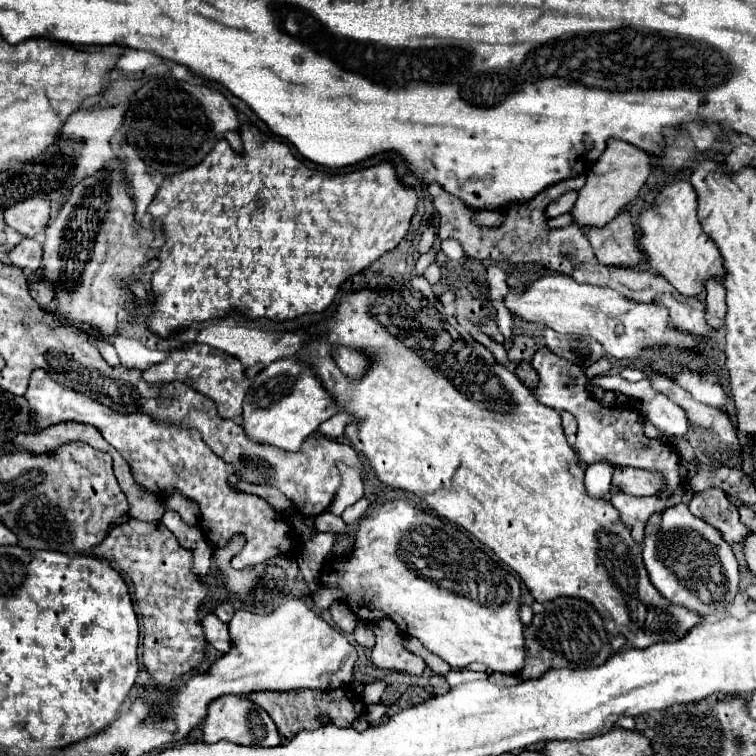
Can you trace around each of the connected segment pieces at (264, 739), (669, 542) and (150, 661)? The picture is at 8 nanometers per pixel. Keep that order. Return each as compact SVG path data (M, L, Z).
M224 695L208 705L208 715L204 719L204 743L218 743L218 741L230 741L236 745L252 745L252 747L276 747L280 745L280 735L270 715L254 701L250 701L248 697Z
M682 503L662 513L658 531L644 535L642 547L652 585L672 603L710 615L714 611L724 611L738 593L740 573L730 545L722 539L718 529L694 517Z
M130 519L122 525L112 527L108 537L100 545L96 545L92 553L98 559L106 559L114 569L120 569L124 575L130 575L134 583L134 597L144 625L142 657L150 677L154 677L158 683L170 685L174 679L196 669L204 661L204 647L208 645L202 633L202 625L198 623L198 611L204 597L208 595L210 585L198 581L192 573L192 553L180 547L176 537L162 523L144 523L138 519Z

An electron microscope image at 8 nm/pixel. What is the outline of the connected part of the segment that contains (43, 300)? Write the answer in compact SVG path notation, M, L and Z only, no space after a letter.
M42 277L38 281L34 281L34 285L32 285L32 297L42 307L48 307L54 301L54 293L56 291L52 291L52 283L44 283Z

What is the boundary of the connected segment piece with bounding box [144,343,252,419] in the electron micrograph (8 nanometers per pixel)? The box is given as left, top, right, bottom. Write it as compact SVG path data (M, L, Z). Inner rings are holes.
M200 343L190 345L188 351L182 351L182 349L170 351L164 363L152 365L150 369L144 371L144 379L148 379L148 383L170 383L170 381L188 383L198 393L204 393L206 397L214 399L218 407L218 415L222 415L224 419L240 417L244 395L248 393L248 387L252 385L252 379L246 375L246 367L236 357Z

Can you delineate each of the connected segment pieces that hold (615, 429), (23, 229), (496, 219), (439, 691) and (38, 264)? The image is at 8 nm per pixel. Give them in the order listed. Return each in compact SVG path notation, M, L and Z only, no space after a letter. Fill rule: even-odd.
M540 347L534 353L532 367L540 375L540 383L534 391L534 397L552 409L568 411L576 417L576 421L578 421L576 449L578 449L578 455L584 461L584 465L606 461L612 465L626 465L626 467L642 467L642 469L660 471L664 475L664 481L668 487L668 491L662 493L660 499L666 499L674 493L674 489L680 485L678 471L674 471L674 465L664 465L664 457L674 461L678 457L678 453L670 445L662 445L656 439L648 439L644 435L644 417L638 411L626 407L626 405L614 405L610 409L602 407L586 391L586 381L588 381L586 371L582 367L568 363L566 359L554 355L548 347Z
M32 197L4 211L4 223L24 237L36 237L50 219L50 203L40 197Z
M480 211L474 215L474 223L480 227L500 227L504 221L504 215L500 211Z
M432 675L430 677L430 685L434 689L434 695L444 695L444 693L450 691L450 685L448 685L448 681L446 681L444 675Z
M22 239L22 243L8 253L8 259L14 267L36 273L38 269L42 269L42 245L34 239Z

